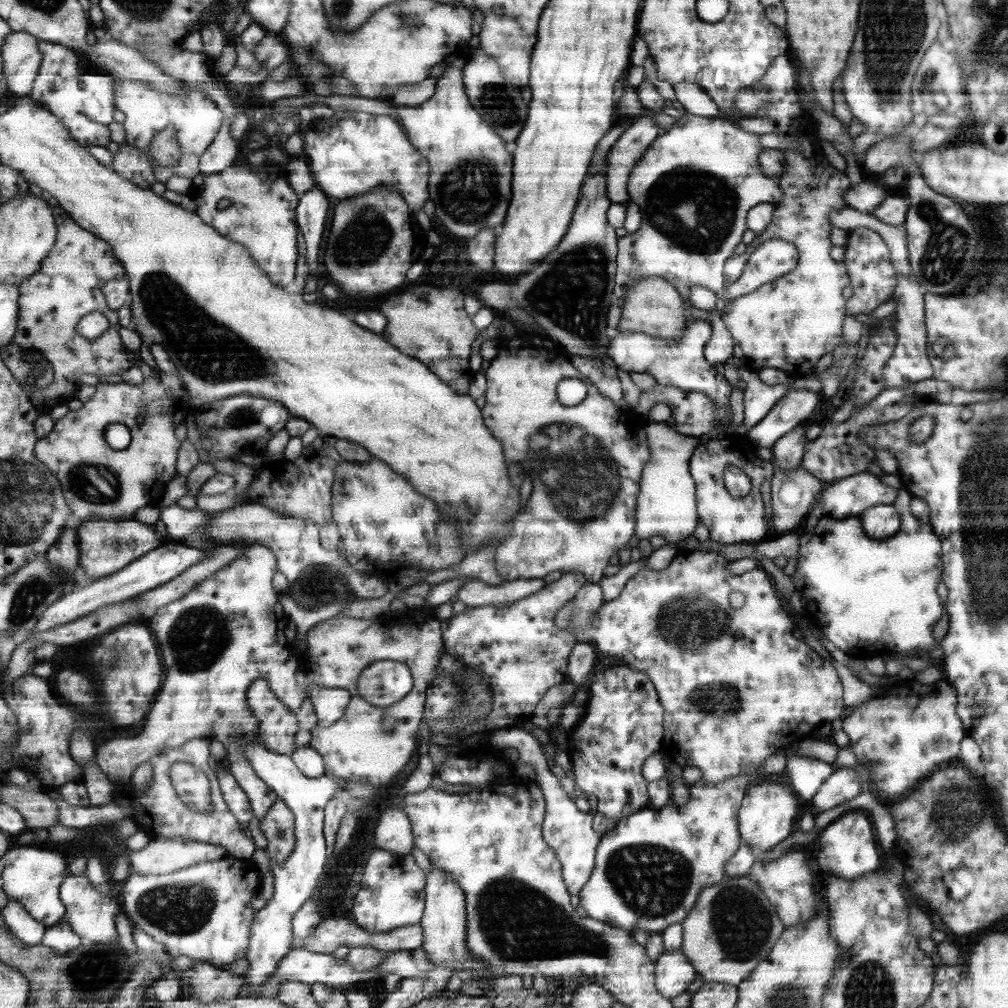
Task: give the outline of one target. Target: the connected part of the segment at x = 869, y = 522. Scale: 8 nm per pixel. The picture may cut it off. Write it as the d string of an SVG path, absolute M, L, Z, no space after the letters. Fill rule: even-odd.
M877 505L868 508L859 516L862 517L862 525L866 524L865 531L870 532L870 538L874 540L890 538L901 530L901 514L891 505Z

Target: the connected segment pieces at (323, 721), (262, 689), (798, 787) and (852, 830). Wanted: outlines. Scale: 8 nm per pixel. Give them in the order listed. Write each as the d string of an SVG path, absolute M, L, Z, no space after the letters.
M303 670L296 671L296 680L302 688L310 692L311 703L317 714L317 724L321 727L333 725L343 714L351 696L341 688L321 688L309 682Z
M262 679L254 680L249 686L248 703L261 722L260 744L272 752L290 755L299 730L297 716L268 691Z
M790 753L787 756L784 775L795 795L810 800L817 795L822 784L833 772L831 764L798 753Z
M852 810L835 818L826 828L820 831L818 838L820 850L818 852L818 864L828 874L840 874L843 879L854 880L862 874L875 873L880 864L880 852L874 842L874 830L870 820L862 814L862 810Z

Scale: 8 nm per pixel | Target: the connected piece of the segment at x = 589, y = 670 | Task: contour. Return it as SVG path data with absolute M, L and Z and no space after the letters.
M576 643L574 645L568 656L566 675L577 691L581 688L588 688L591 683L589 678L593 674L598 660L597 652L592 644Z

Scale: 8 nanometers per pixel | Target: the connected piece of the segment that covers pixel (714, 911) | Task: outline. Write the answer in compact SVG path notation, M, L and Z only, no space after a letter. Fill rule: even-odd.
M726 877L721 883L705 888L701 892L697 904L689 915L681 922L683 926L683 941L681 950L693 963L697 976L705 983L723 983L738 987L757 968L757 964L768 958L769 952L777 940L785 932L777 915L776 906L768 899L759 884L746 877Z

